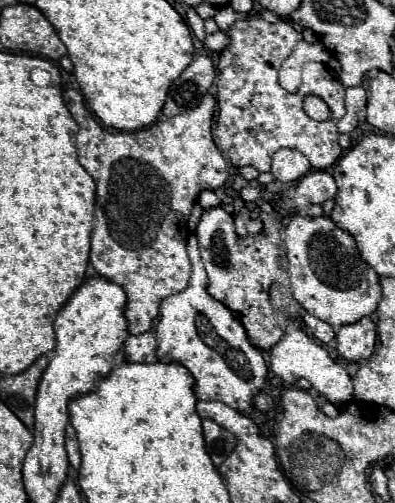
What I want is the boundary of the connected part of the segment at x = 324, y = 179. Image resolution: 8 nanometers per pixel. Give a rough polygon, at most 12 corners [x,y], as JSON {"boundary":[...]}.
{"boundary":[[313,170],[293,190],[293,206],[335,198],[337,184],[329,172]]}

